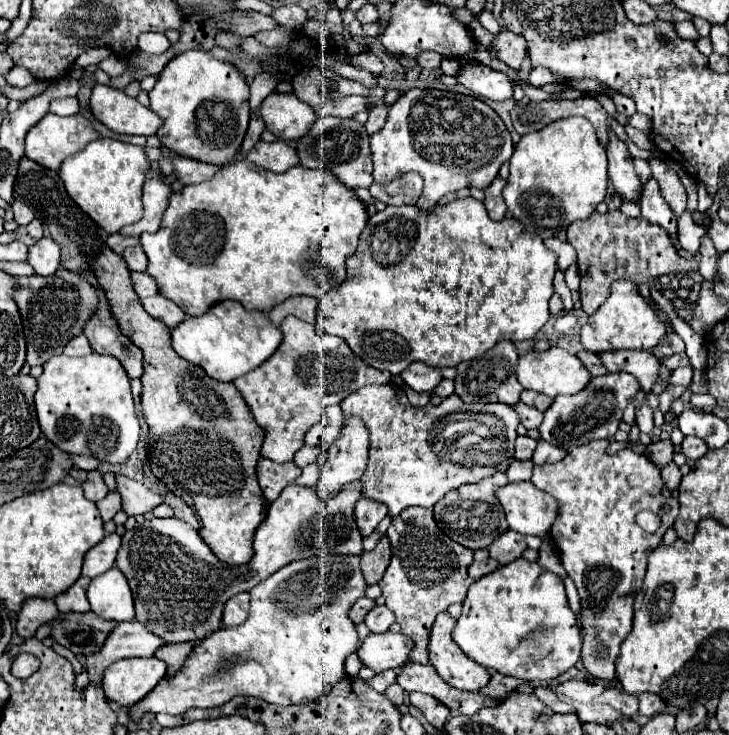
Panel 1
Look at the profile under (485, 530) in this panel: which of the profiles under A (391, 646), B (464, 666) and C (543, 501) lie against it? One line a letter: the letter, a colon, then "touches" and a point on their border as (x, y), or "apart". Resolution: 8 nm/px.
A: apart
B: apart
C: touches (500, 505)

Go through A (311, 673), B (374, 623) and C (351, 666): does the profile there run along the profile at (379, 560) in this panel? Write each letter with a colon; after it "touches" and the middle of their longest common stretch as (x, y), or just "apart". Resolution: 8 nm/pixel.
A: touches (362, 572)
B: apart
C: apart

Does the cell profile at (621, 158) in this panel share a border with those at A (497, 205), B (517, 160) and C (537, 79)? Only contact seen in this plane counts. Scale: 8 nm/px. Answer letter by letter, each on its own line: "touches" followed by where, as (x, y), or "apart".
A: apart
B: touches (607, 166)
C: apart

